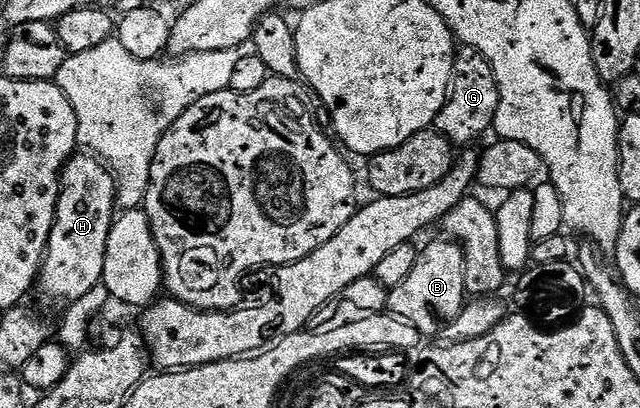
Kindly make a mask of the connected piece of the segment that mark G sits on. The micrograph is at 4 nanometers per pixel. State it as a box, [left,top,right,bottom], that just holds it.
[435,45,502,147]

